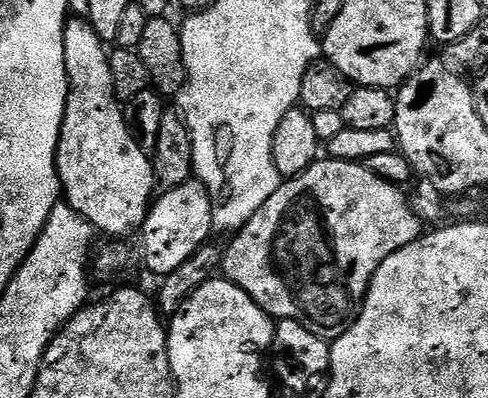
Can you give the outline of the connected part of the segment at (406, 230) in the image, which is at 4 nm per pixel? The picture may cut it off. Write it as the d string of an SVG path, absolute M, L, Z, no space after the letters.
M317 159L306 172L299 173L297 177L289 177L281 183L278 191L274 191L274 195L270 195L270 199L266 199L266 203L258 207L256 214L243 225L240 232L229 240L232 242L229 243L228 249L226 245L222 253L223 276L238 287L242 287L242 291L246 291L246 295L250 295L250 299L254 299L254 303L258 303L258 307L262 307L262 311L266 311L269 317L281 321L297 321L302 323L302 327L306 327L306 331L314 331L314 335L318 335L322 340L334 342L342 335L346 335L348 328L356 322L358 315L364 310L368 288L378 267L382 267L382 263L386 263L390 255L402 251L402 247L414 243L422 235L421 219L416 214L413 202L409 198L408 201L404 198L404 192L401 186L391 185L386 179L374 175L374 171L370 171L367 164L359 161Z

